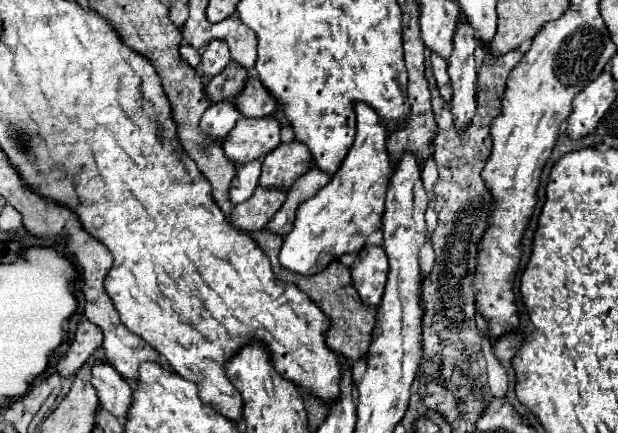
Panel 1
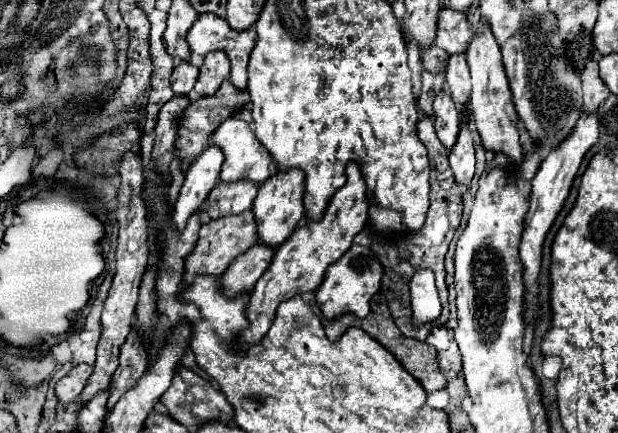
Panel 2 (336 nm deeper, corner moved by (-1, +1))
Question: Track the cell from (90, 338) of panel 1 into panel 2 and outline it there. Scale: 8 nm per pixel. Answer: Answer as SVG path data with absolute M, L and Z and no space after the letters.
M78 365L76 369L72 369L66 377L62 377L58 383L56 383L56 397L62 401L62 403L72 403L78 399L78 395L82 393L84 385L86 385L86 379L90 377L92 373L92 367L90 365Z

